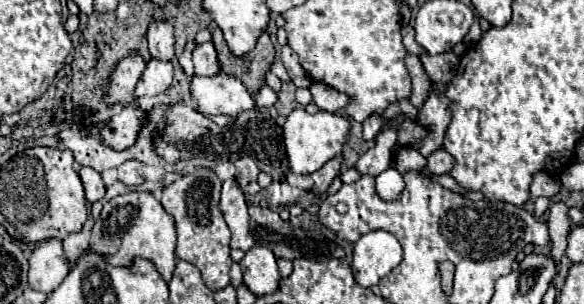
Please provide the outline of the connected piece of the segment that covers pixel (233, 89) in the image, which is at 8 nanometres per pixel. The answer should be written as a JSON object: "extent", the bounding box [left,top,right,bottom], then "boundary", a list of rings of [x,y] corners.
{"extent":[191,72,255,116],"boundary":[[[225,72],[215,78],[193,78],[191,82],[193,98],[203,114],[225,114],[239,116],[245,110],[255,108],[253,96],[247,92],[243,82]]]}

